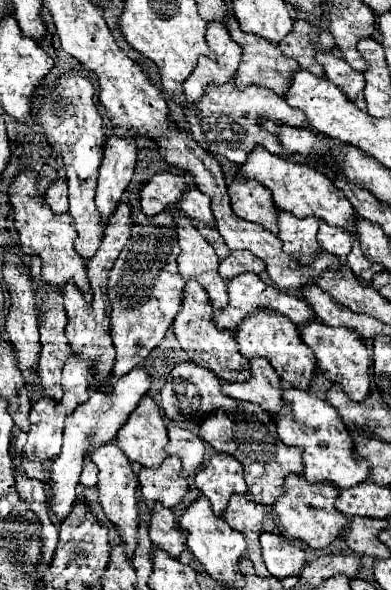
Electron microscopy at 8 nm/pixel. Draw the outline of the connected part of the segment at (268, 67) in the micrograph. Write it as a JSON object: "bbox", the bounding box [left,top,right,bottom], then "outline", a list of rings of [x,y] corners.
{"bbox":[234,24,300,96],"outline":[[[238,24],[234,26],[234,40],[242,46],[240,76],[236,76],[236,86],[264,86],[274,90],[278,96],[284,96],[290,88],[294,72],[300,70],[300,64],[284,56],[278,46],[258,38],[254,34],[244,34]]]}

